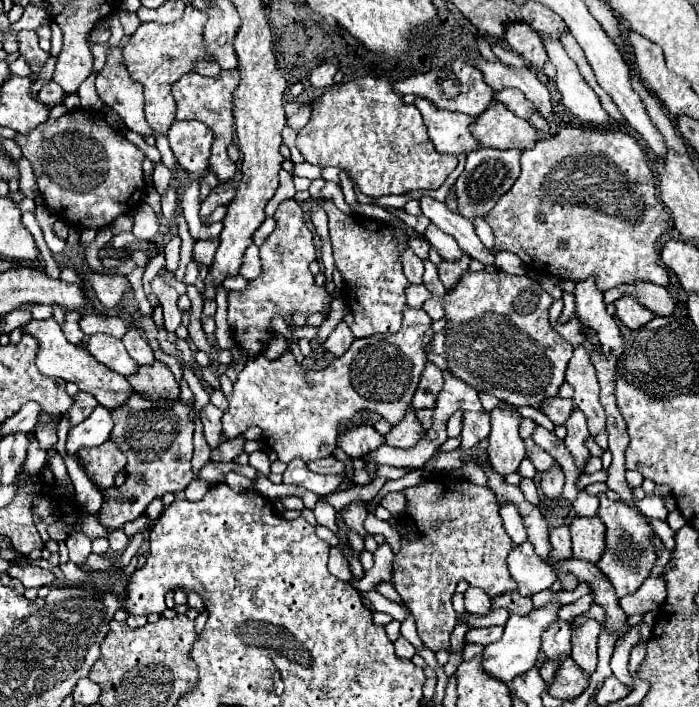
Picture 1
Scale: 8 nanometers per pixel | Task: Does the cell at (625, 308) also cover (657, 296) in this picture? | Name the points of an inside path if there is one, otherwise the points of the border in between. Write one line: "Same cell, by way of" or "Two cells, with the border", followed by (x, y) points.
Two cells, with the border (613, 303), (617, 299), (624, 298), (624, 294), (627, 294), (636, 297), (637, 301), (641, 302), (641, 305), (647, 307), (656, 316)

